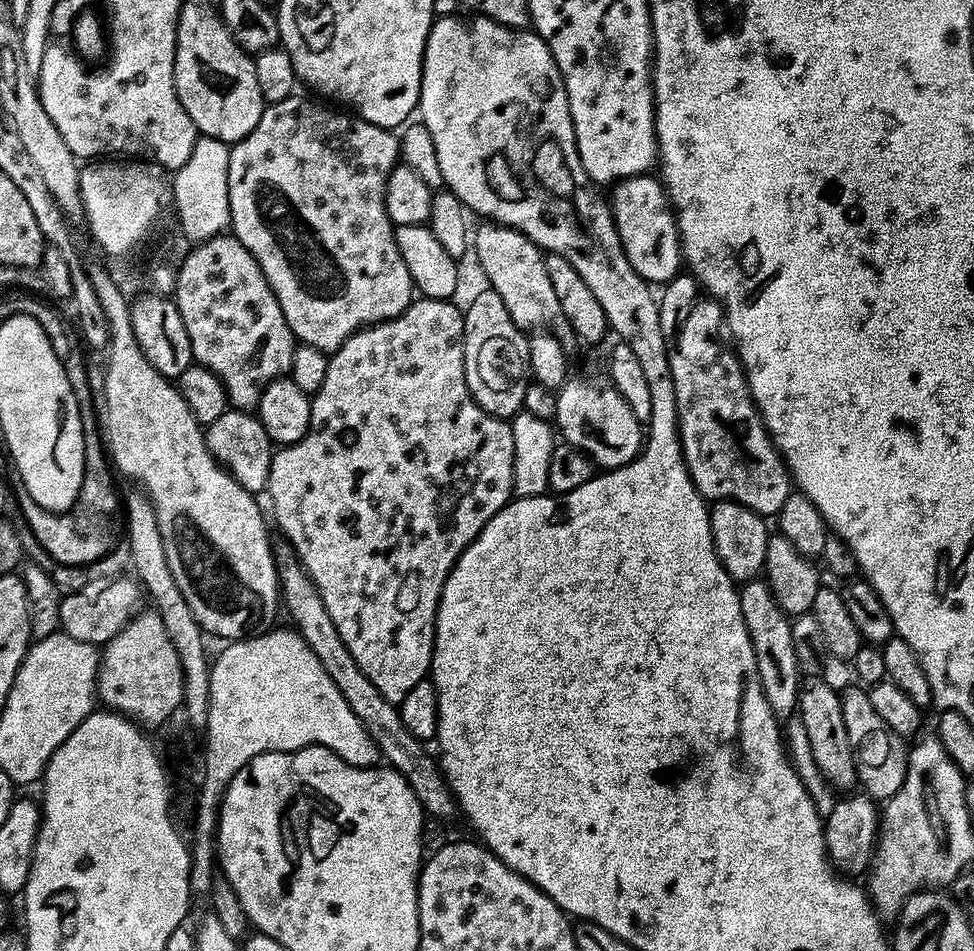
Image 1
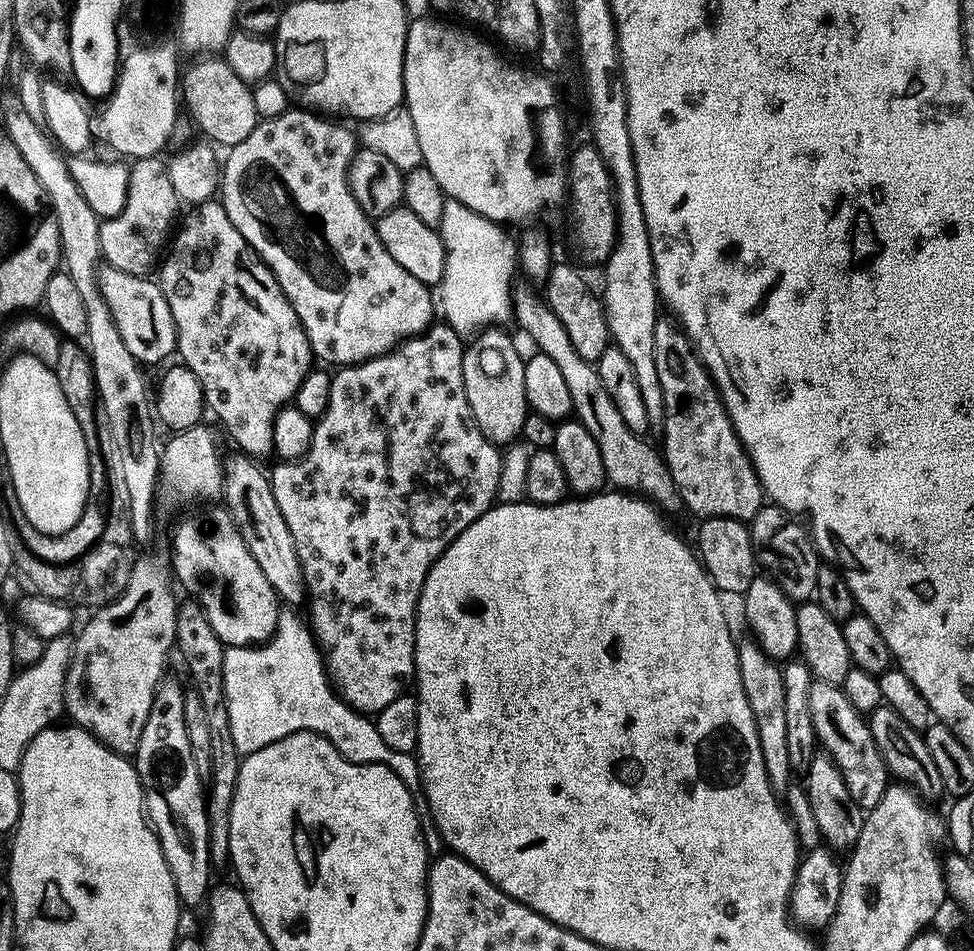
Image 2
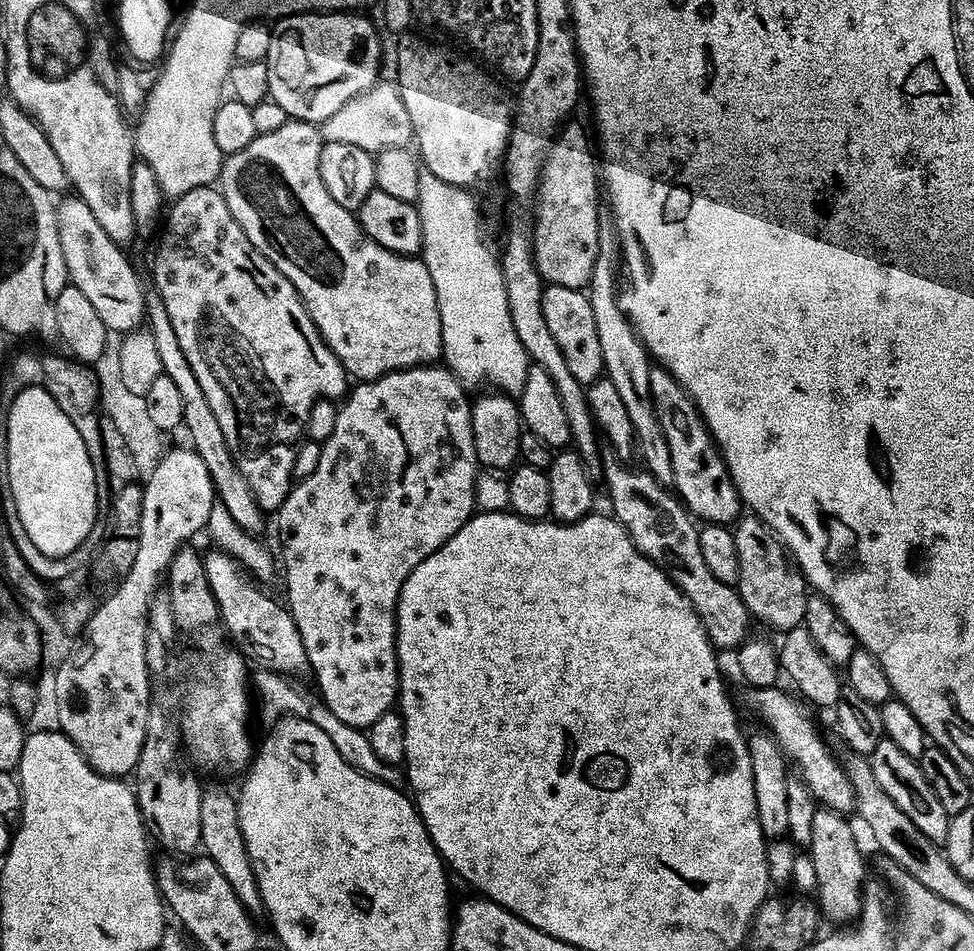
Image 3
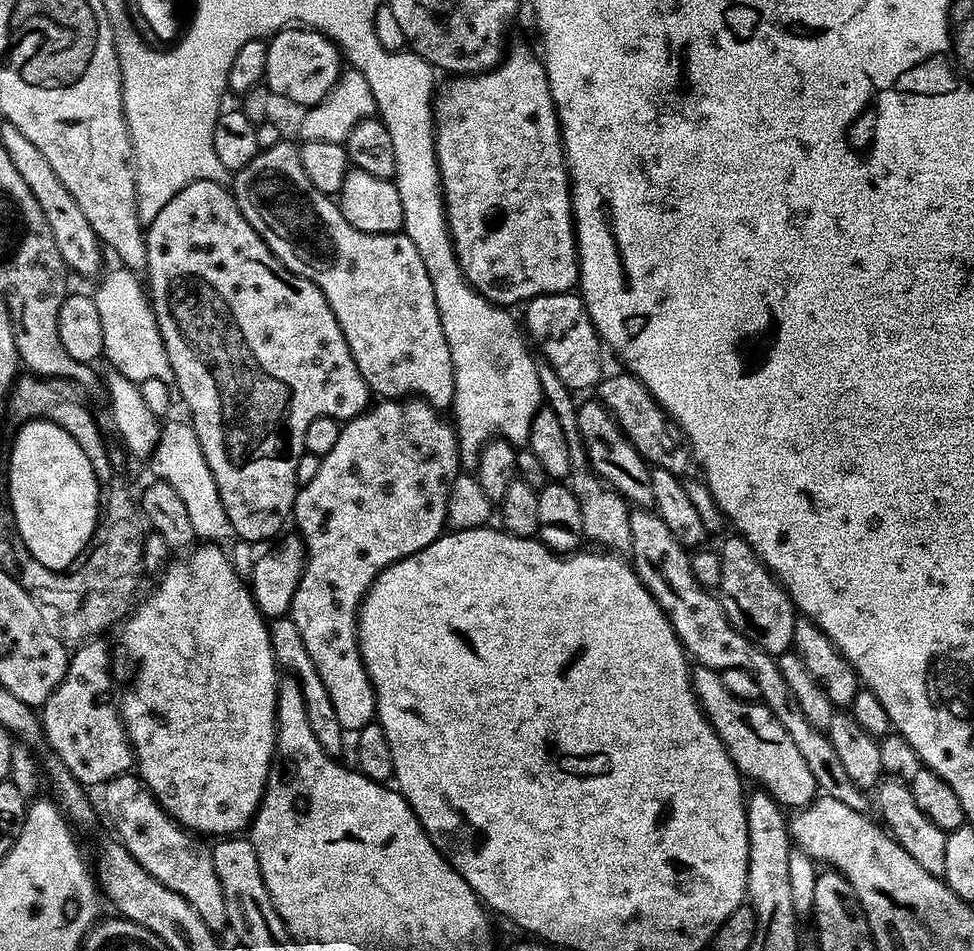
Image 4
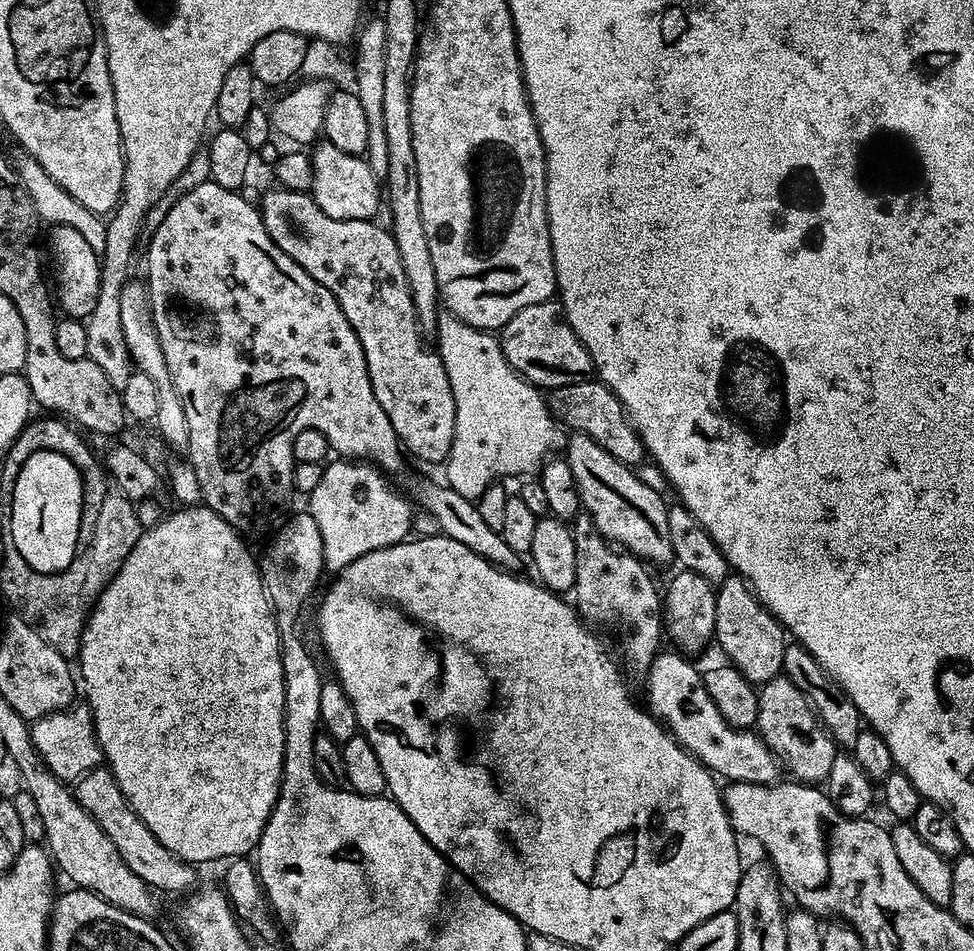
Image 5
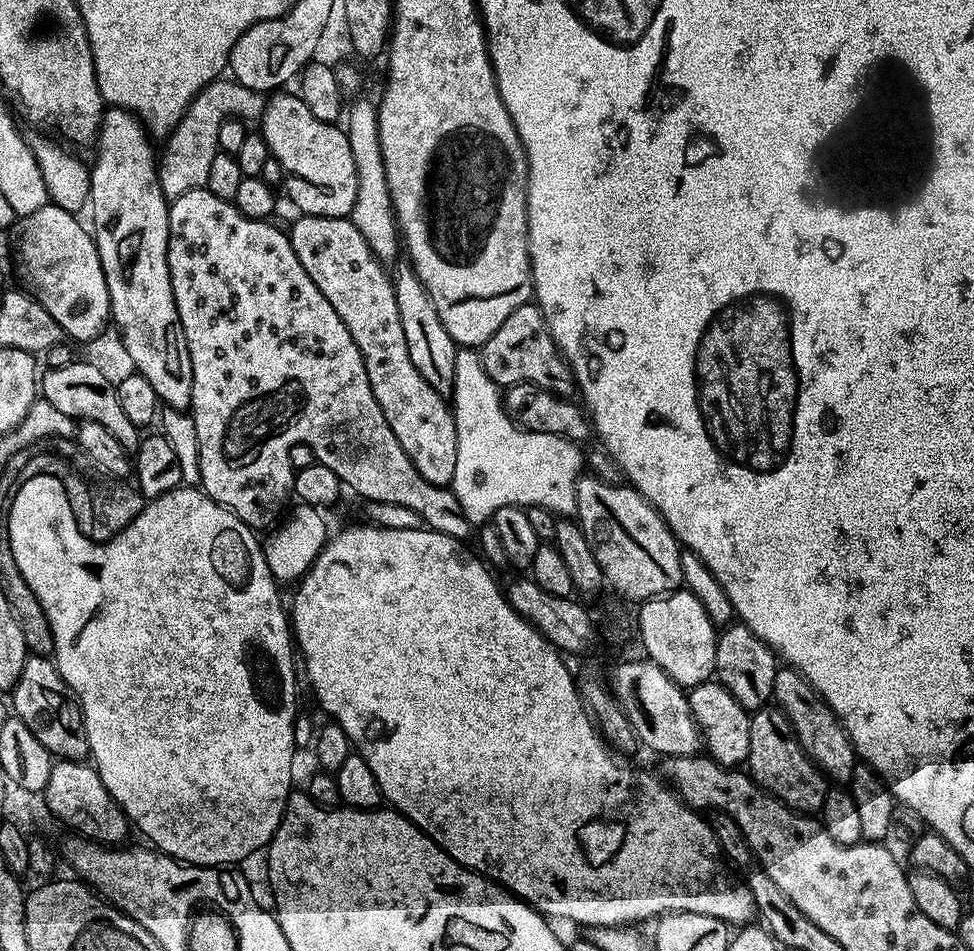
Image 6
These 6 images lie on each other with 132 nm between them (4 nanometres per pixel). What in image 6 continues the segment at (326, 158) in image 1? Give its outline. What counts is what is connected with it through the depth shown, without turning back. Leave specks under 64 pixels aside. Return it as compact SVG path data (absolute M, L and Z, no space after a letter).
M303 214L295 218L290 231L294 254L302 262L302 270L310 274L314 286L322 290L326 302L334 306L346 330L350 330L350 338L354 338L364 359L370 390L374 390L374 398L378 398L378 406L382 406L382 414L386 414L398 446L406 450L410 462L414 462L426 482L439 488L451 485L454 462L458 462L456 418L449 401L439 396L434 386L414 370L414 362L410 362L389 269L370 250L351 219Z

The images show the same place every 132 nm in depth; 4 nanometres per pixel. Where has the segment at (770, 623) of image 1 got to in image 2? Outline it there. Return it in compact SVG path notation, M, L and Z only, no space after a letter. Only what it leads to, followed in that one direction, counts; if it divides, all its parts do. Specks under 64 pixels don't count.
M755 638L741 639L738 644L738 668L742 670L742 684L746 700L754 714L766 772L772 780L773 789L787 789L794 769L790 762L790 750L786 746L788 723L786 722L786 686L782 686L782 668L777 661L766 654L766 650Z

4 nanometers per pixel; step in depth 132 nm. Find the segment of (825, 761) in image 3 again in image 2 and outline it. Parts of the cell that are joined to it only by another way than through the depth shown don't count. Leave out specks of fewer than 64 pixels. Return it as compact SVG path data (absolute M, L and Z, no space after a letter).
M817 679L812 681L810 710L814 718L816 739L842 770L854 802L858 802L858 806L865 810L878 806L878 802L882 802L882 794L886 794L888 789L890 773L876 745L865 713L859 712L852 705L841 685Z

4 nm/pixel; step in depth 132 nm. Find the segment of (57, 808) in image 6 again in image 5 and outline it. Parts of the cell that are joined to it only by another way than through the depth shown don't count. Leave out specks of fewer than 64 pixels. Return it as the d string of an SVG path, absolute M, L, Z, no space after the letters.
M107 766L90 770L80 780L75 781L74 795L77 802L90 814L90 818L94 818L94 822L98 822L98 826L106 830L118 854L122 854L122 862L126 862L126 866L130 866L130 870L134 870L134 874L138 874L142 882L146 882L161 893L162 891L187 893L197 887L197 869L182 858L170 854L170 850L166 850L166 846L162 846L162 842L158 842L158 838L150 834L150 826L146 826L146 822L142 822L142 818L134 814L122 790L118 790L114 774Z

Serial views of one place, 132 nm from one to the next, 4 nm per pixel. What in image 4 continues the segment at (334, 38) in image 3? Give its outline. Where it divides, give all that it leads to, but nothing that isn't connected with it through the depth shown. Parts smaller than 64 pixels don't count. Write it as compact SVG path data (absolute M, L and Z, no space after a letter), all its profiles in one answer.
M289 26L276 33L267 41L266 68L263 83L273 97L281 96L292 104L311 106L328 98L328 92L335 86L342 71L342 53L327 36L303 26Z

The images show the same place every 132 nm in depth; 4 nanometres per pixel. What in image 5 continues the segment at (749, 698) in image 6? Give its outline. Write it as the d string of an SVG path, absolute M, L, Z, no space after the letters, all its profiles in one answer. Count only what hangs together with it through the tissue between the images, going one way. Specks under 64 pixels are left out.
M730 574L718 585L715 594L714 644L724 651L723 659L757 686L781 675L784 670L786 646L789 643L784 625L756 597L751 586L741 576Z

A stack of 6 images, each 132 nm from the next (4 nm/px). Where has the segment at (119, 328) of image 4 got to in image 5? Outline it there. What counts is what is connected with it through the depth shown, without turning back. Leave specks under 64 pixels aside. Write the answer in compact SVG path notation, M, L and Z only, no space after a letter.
M129 282L120 295L122 308L122 334L126 337L126 350L130 350L130 358L135 371L146 374L158 386L158 414L154 427L160 436L173 448L183 453L188 447L190 426L186 426L186 410L182 410L182 402L178 398L178 390L170 378L170 370L166 366L166 358L162 354L160 340L156 337L156 328L152 325L152 309L148 306L148 289L143 283Z

